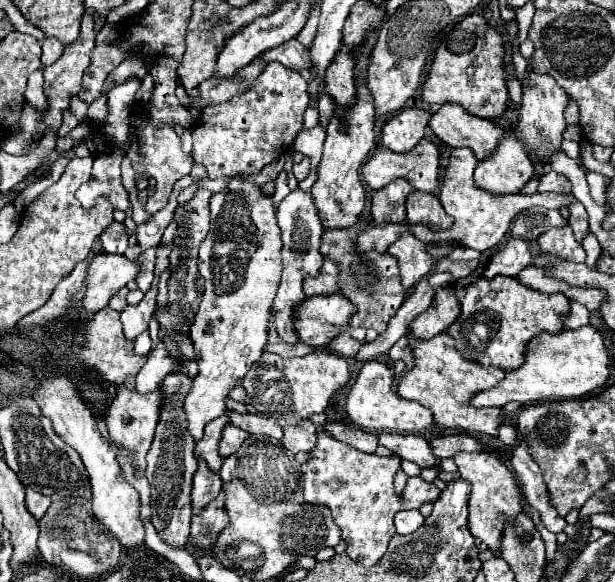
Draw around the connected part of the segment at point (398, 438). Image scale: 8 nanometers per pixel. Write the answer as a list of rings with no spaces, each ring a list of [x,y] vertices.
[[[380,432],[378,434],[378,444],[392,450],[404,460],[410,460],[418,464],[420,468],[424,466],[434,466],[438,460],[430,450],[430,444],[426,442],[424,436],[418,434],[392,434],[392,432]]]

